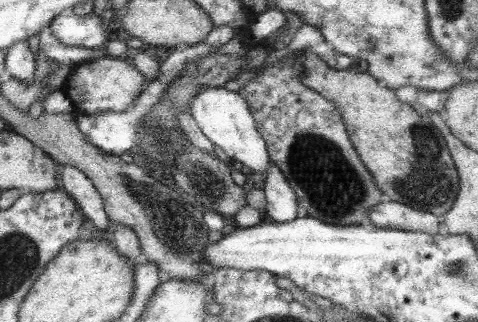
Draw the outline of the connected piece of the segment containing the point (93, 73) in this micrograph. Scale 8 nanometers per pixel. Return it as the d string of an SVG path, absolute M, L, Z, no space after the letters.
M100 56L93 61L75 64L69 78L62 86L64 94L70 98L76 110L86 116L102 112L122 112L134 103L144 90L145 76L131 64L128 57Z

